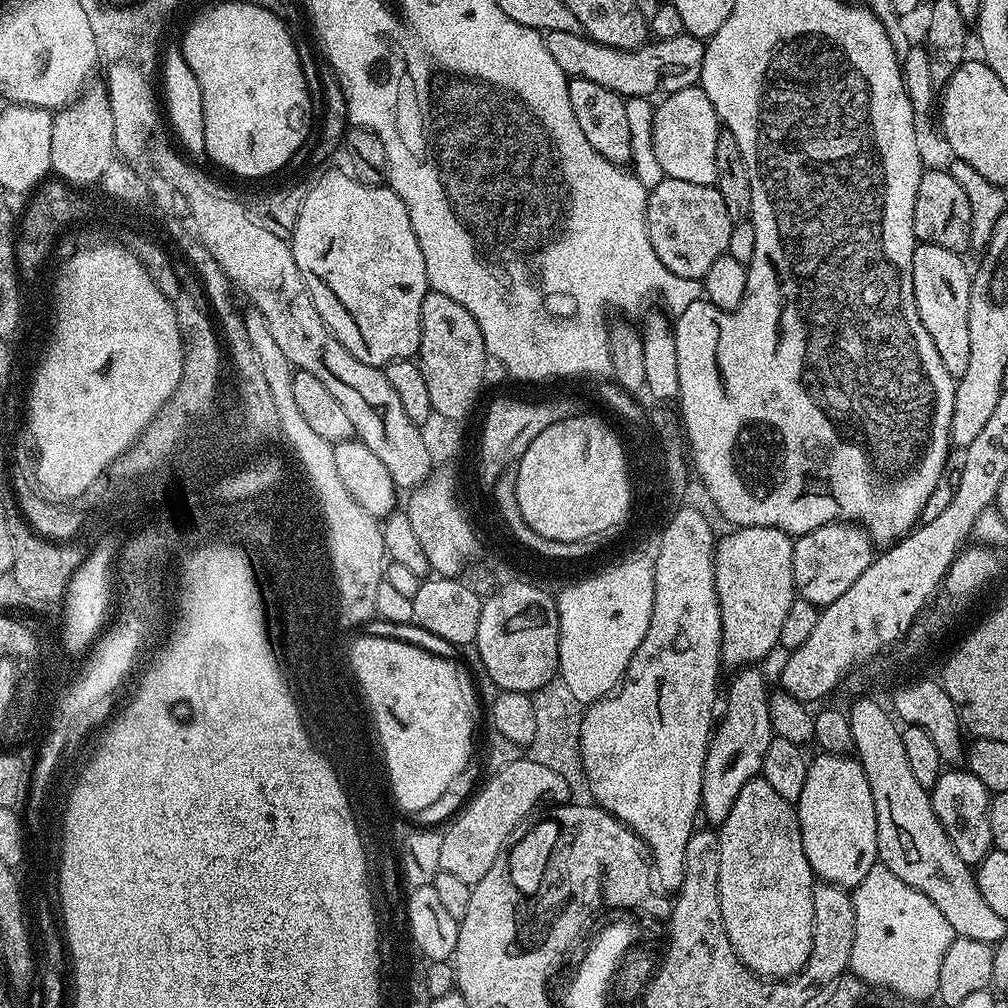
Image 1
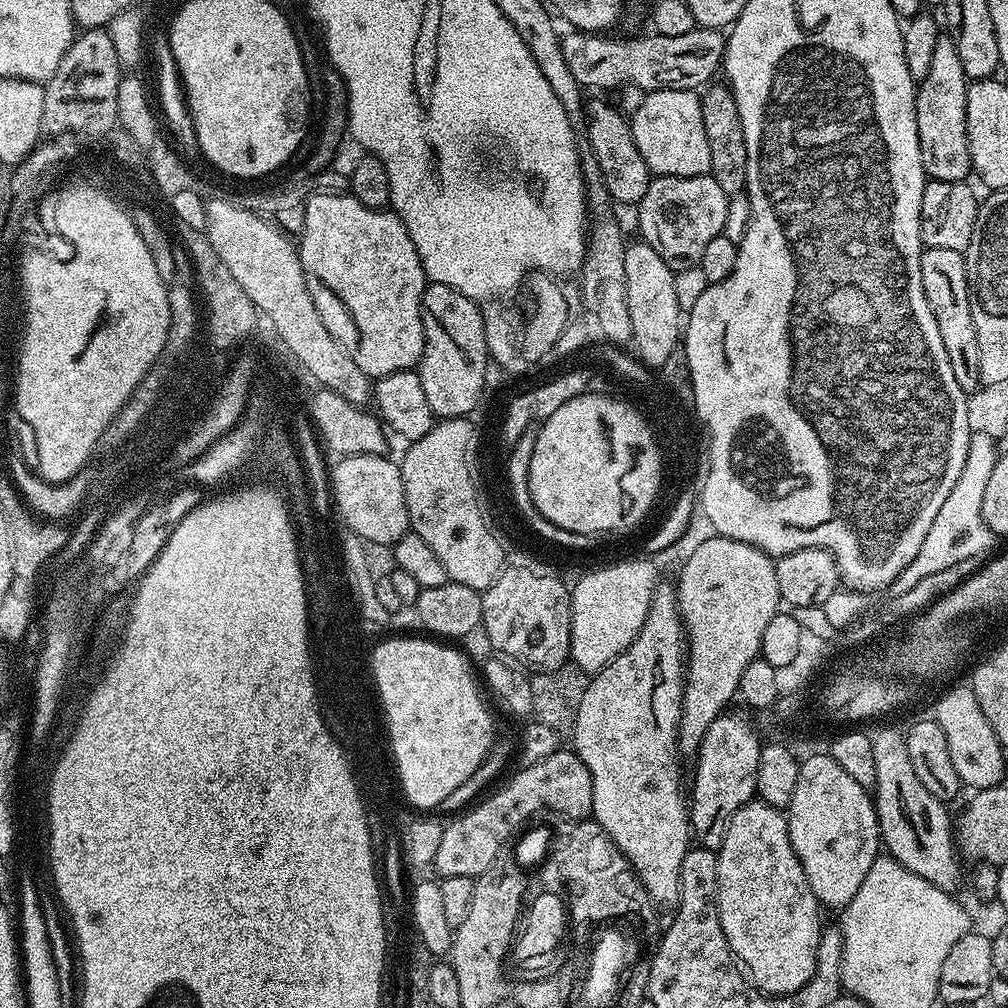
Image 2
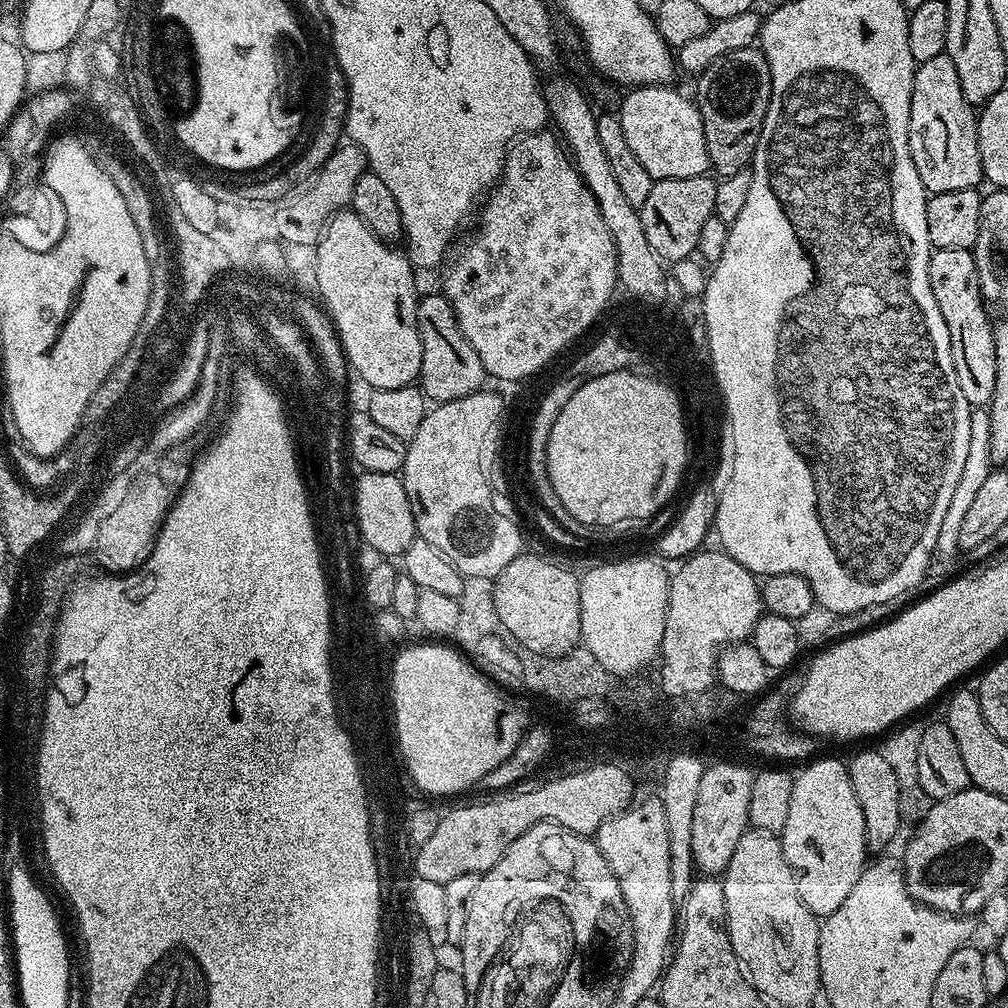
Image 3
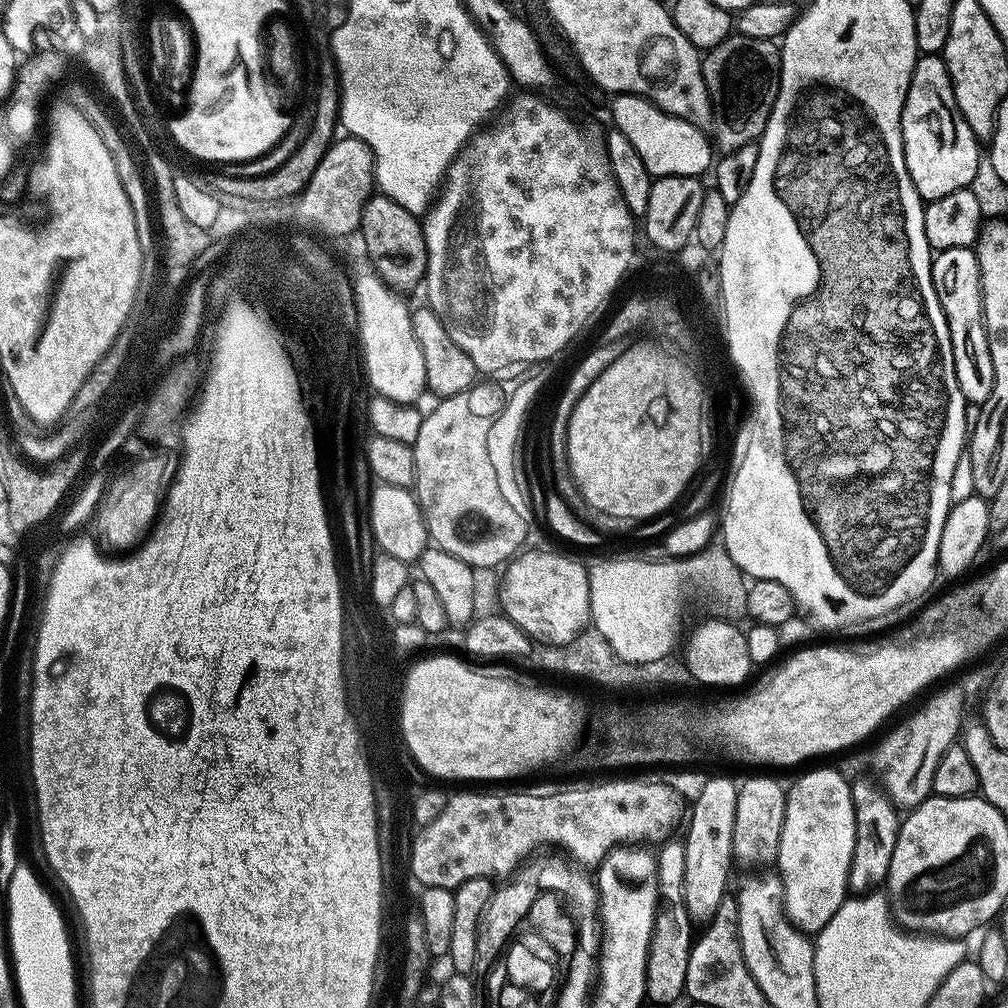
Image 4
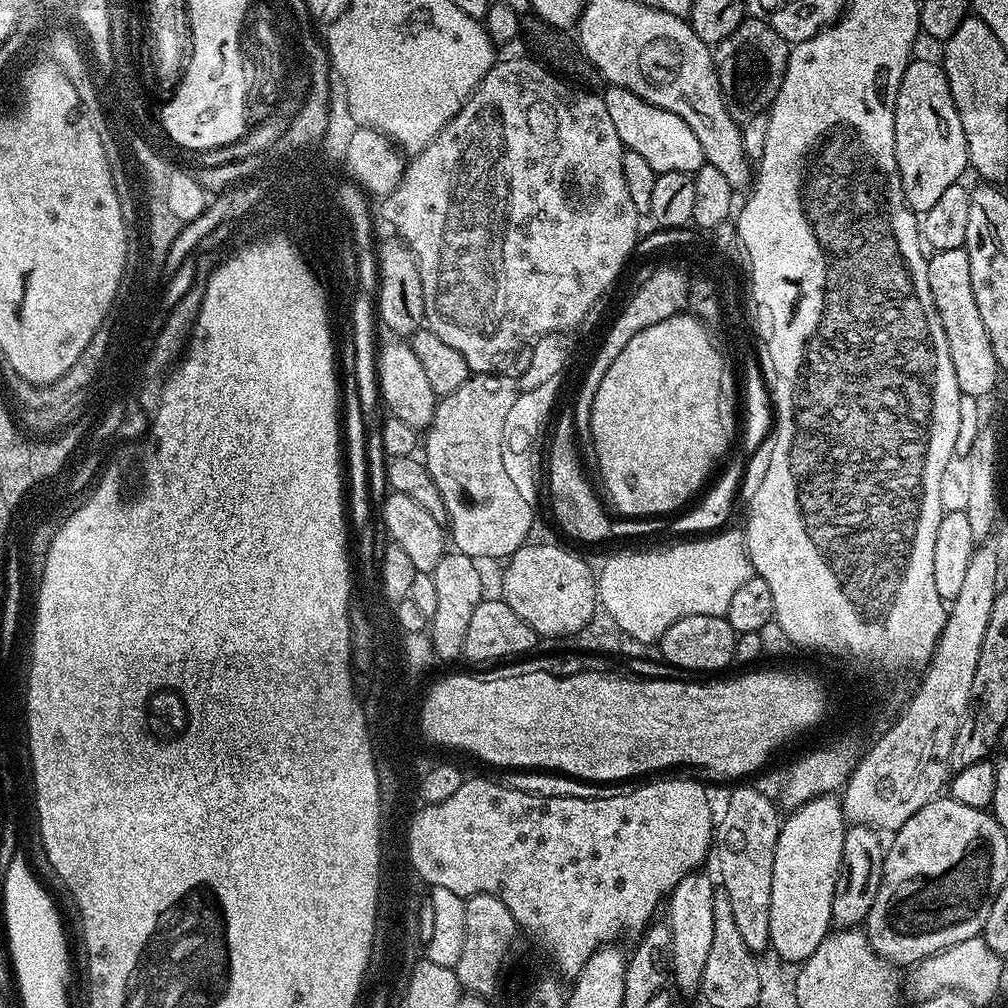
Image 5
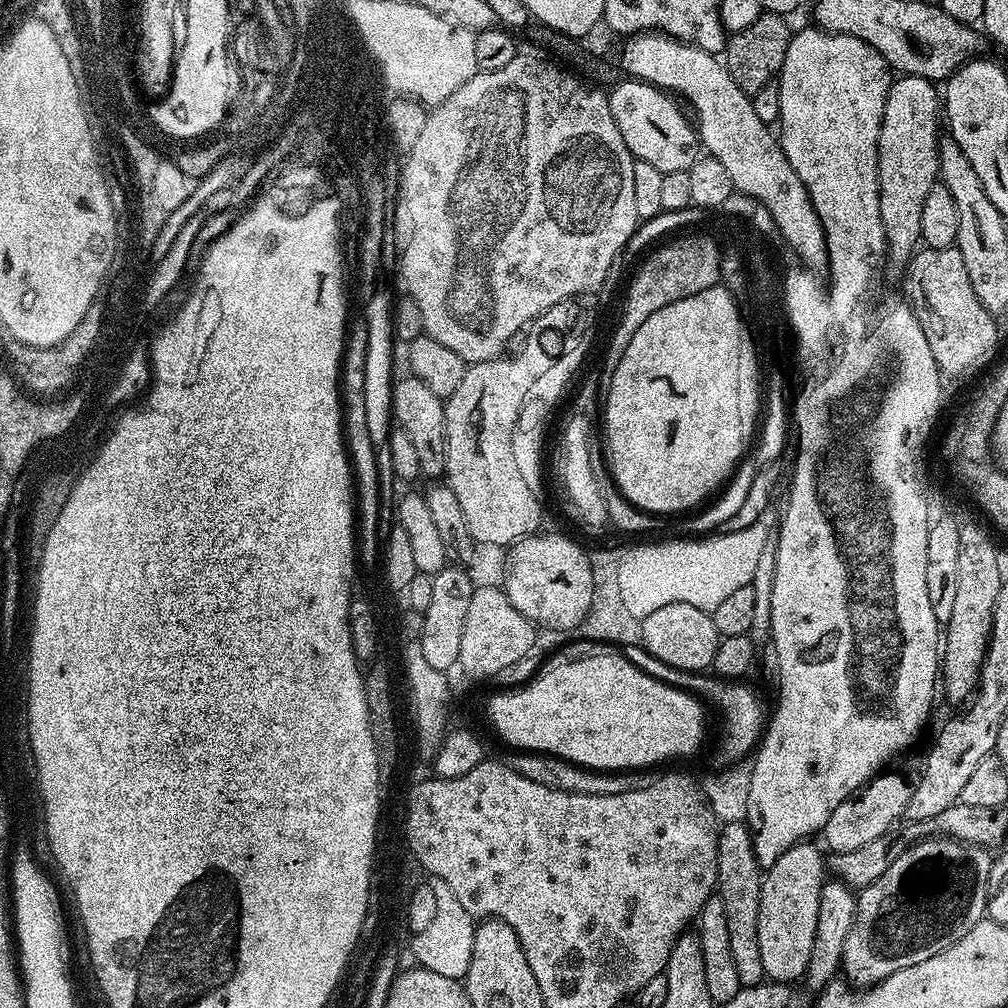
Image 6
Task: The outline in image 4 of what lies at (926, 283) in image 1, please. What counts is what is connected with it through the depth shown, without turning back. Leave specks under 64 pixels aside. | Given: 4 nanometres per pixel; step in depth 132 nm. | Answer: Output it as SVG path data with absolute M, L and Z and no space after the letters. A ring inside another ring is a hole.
M955 248L936 252L932 258L932 281L950 330L958 390L962 390L967 403L981 405L990 397L994 386L994 362L990 362L990 346L986 342L980 267L975 251L972 248Z

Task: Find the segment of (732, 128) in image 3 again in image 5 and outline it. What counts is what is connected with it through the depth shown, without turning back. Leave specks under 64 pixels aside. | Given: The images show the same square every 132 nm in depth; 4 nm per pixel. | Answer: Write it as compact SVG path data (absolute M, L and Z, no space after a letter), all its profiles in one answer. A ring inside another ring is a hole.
M745 18L730 38L715 45L714 59L722 98L726 102L726 110L730 110L730 118L734 118L737 124L743 126L750 118L765 115L772 107L784 81L789 51L786 38L778 35L767 19Z

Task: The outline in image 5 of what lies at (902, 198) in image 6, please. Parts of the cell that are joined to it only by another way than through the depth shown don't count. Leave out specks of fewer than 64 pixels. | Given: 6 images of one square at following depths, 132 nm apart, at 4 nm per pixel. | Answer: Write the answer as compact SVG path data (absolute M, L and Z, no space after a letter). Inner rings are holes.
M909 60L902 74L902 82L898 86L898 98L894 106L894 158L898 158L898 174L902 178L902 190L909 208L922 214L938 202L939 196L949 186L961 183L960 175L969 171L968 151L966 150L966 134L962 134L962 118L958 118L958 110L954 106L954 98L950 94L950 82L946 78L943 67L932 60Z

